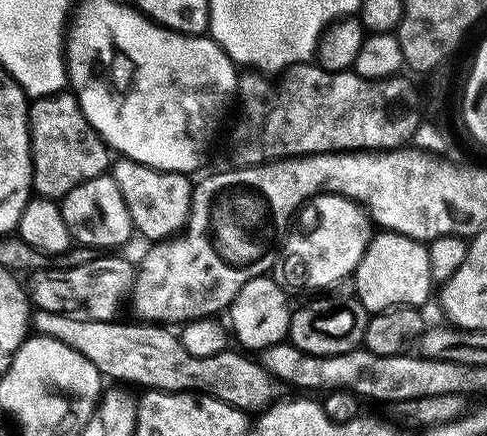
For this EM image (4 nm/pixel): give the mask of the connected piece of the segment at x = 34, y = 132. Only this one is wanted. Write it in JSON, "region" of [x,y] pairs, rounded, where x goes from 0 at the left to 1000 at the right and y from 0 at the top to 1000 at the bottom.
{"region":[[[150,213],[94,218],[62,234],[60,349],[68,372],[68,438],[88,456],[123,461],[154,424],[214,401],[228,383],[224,339],[179,278]]]}

